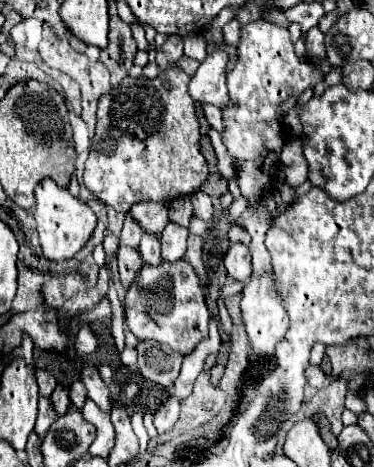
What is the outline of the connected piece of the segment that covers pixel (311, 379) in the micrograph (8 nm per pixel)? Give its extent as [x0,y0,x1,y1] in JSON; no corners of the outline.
[305,367,325,387]

